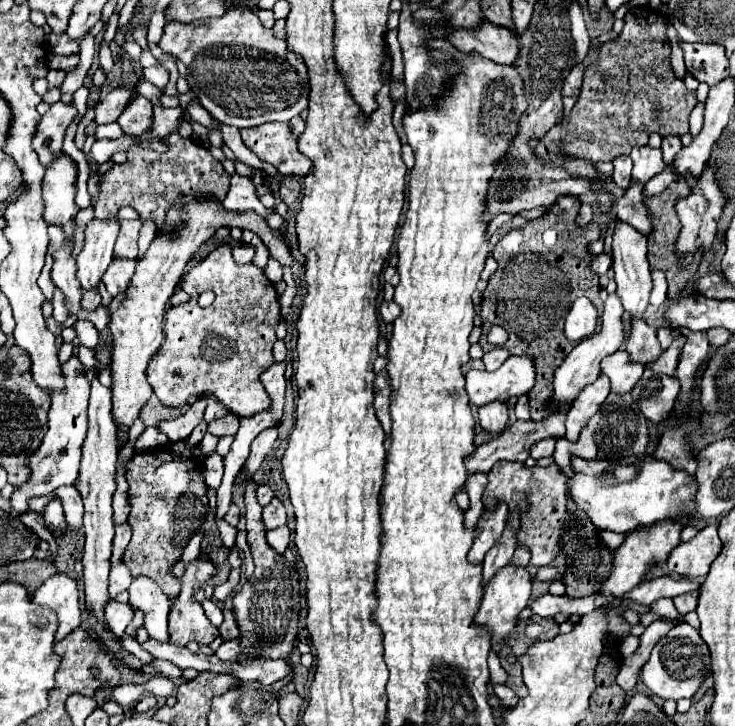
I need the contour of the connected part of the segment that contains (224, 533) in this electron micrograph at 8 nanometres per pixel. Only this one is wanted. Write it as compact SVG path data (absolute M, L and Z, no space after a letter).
M219 521L219 523L217 523L217 527L219 527L219 535L221 535L221 541L223 541L223 545L231 549L231 547L235 545L237 529L235 529L235 527L231 527L231 525L227 525L225 521Z

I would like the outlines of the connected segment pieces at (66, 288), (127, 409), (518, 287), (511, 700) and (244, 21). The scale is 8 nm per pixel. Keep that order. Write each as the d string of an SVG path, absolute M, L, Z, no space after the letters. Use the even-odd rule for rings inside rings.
M61 247L53 253L53 267L51 267L51 279L57 289L63 291L65 307L69 315L77 315L81 311L81 295L83 289L75 277L75 259L71 259L73 247Z
M197 201L197 203L189 203L189 205L175 205L167 211L167 221L171 225L185 221L185 227L179 231L179 235L175 239L171 239L169 235L161 233L155 237L155 241L151 243L151 247L147 249L147 253L143 255L143 259L137 261L137 269L135 275L129 283L129 295L127 299L121 303L121 307L113 313L111 317L111 333L113 333L113 361L111 361L111 377L113 377L113 419L115 423L123 425L123 427L131 427L137 417L141 407L149 401L153 389L147 383L147 375L145 369L149 365L149 361L153 359L153 355L157 353L157 349L163 343L163 317L165 317L165 305L171 299L175 287L179 285L187 265L191 263L191 259L195 257L195 253L199 251L199 247L213 237L213 233L219 227L239 227L239 229L249 229L255 231L261 241L267 245L269 253L281 261L281 265L291 267L293 265L293 255L291 249L287 245L287 241L283 239L283 235L279 231L269 229L269 225L265 223L263 217L259 217L255 211L247 211L247 213L233 213L223 209L223 205L215 203L215 201Z
M573 197L573 223L567 223L567 209L551 205L547 215L541 219L529 221L527 225L513 229L507 233L493 249L493 257L499 263L499 269L493 273L497 279L489 279L489 285L483 293L481 303L481 321L483 321L483 335L479 343L487 351L487 333L493 325L501 325L509 333L509 341L505 349L511 355L527 355L535 363L535 387L529 391L529 405L531 405L531 419L541 419L541 405L549 399L551 383L553 383L553 369L563 361L563 357L577 345L577 341L567 341L563 335L565 315L571 309L571 303L577 297L589 297L595 285L595 279L589 277L589 261L591 255L587 253L587 243L599 239L601 229L595 221L581 227L577 225L581 201ZM555 229L557 239L553 245L543 243L543 233Z
M493 685L493 691L495 691L495 695L497 695L505 705L515 707L515 705L517 705L517 701L519 701L519 697L515 695L515 691L513 691L513 689L509 689L507 685Z
M233 7L225 15L213 19L201 19L193 23L167 23L157 43L163 51L173 53L187 67L187 81L199 103L219 123L233 125L237 129L257 127L269 121L289 121L309 103L309 75L307 65L301 57L287 49L287 43L273 35L273 29L261 25L257 13L251 7Z

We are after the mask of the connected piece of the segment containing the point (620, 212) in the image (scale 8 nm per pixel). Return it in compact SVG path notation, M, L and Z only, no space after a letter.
M633 183L623 193L623 197L617 201L613 213L617 219L631 223L635 229L639 229L639 231L645 229L645 235L647 235L651 231L651 221L649 221L649 211L643 205L643 193L641 191L643 191L643 185Z

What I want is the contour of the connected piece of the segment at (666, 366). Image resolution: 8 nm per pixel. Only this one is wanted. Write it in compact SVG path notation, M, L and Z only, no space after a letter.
M679 335L675 337L675 341L671 343L669 349L663 351L663 355L651 365L651 369L655 373L661 373L661 375L673 375L675 373L675 367L677 367L677 359L679 359L679 353L681 353L681 347L685 345L685 337Z

